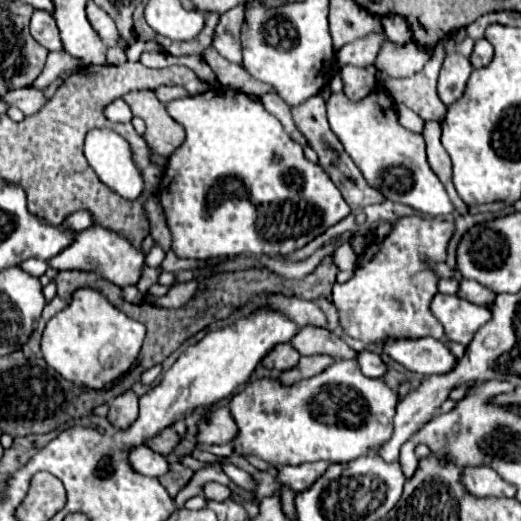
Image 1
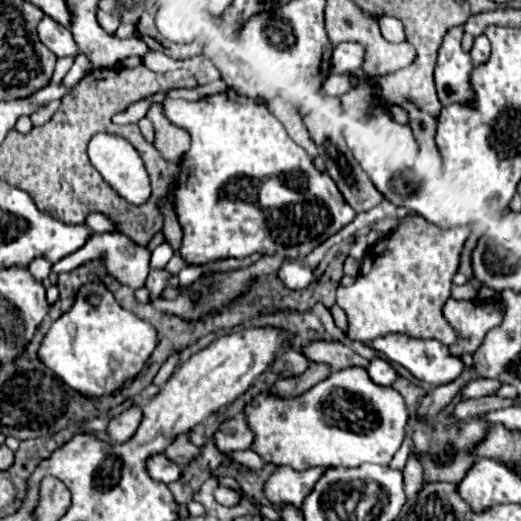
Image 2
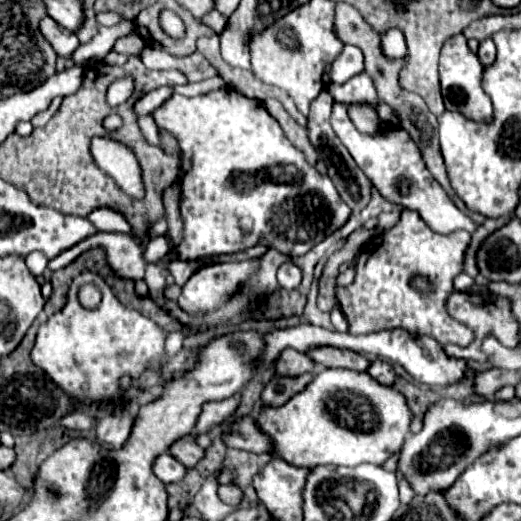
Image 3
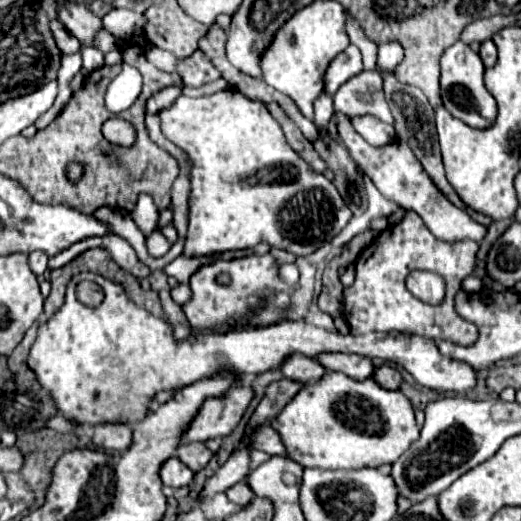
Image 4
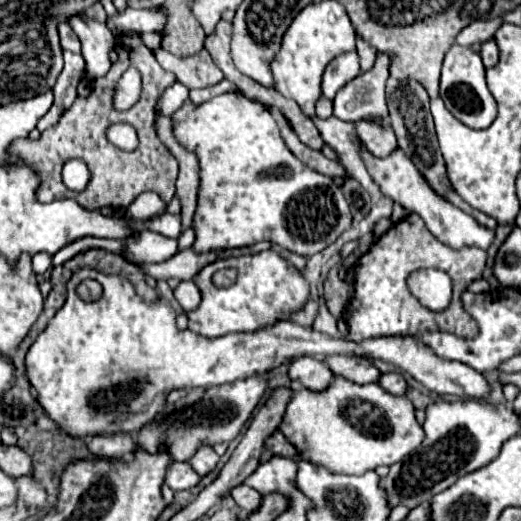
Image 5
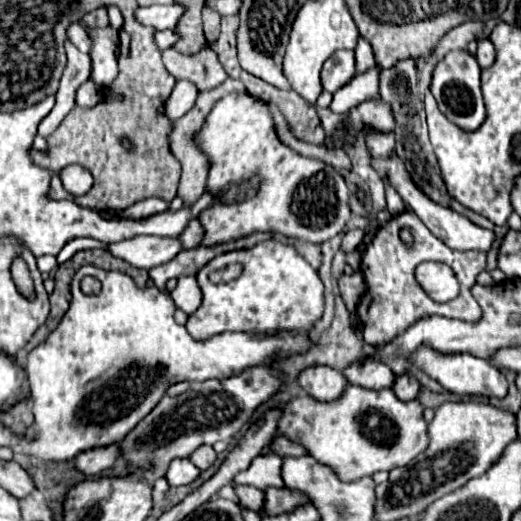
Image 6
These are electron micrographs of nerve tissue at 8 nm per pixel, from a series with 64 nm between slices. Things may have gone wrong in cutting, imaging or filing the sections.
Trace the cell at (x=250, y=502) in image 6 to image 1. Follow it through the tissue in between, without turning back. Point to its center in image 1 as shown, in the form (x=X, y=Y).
(x=215, y=492)

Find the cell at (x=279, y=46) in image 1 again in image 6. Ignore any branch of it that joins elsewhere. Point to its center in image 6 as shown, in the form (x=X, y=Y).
(x=322, y=27)

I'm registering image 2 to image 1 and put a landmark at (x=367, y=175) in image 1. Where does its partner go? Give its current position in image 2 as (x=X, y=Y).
(x=372, y=178)

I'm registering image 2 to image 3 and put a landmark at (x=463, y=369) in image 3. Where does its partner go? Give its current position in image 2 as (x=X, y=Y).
(x=468, y=372)

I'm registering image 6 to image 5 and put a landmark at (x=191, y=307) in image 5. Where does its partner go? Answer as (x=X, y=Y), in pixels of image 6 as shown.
(x=186, y=305)

